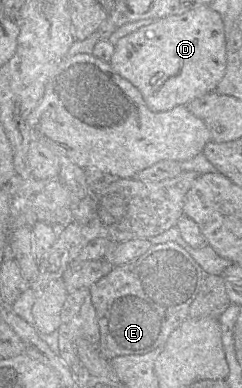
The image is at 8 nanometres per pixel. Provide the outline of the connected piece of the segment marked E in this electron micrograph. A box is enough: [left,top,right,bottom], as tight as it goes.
[90,241,206,361]

